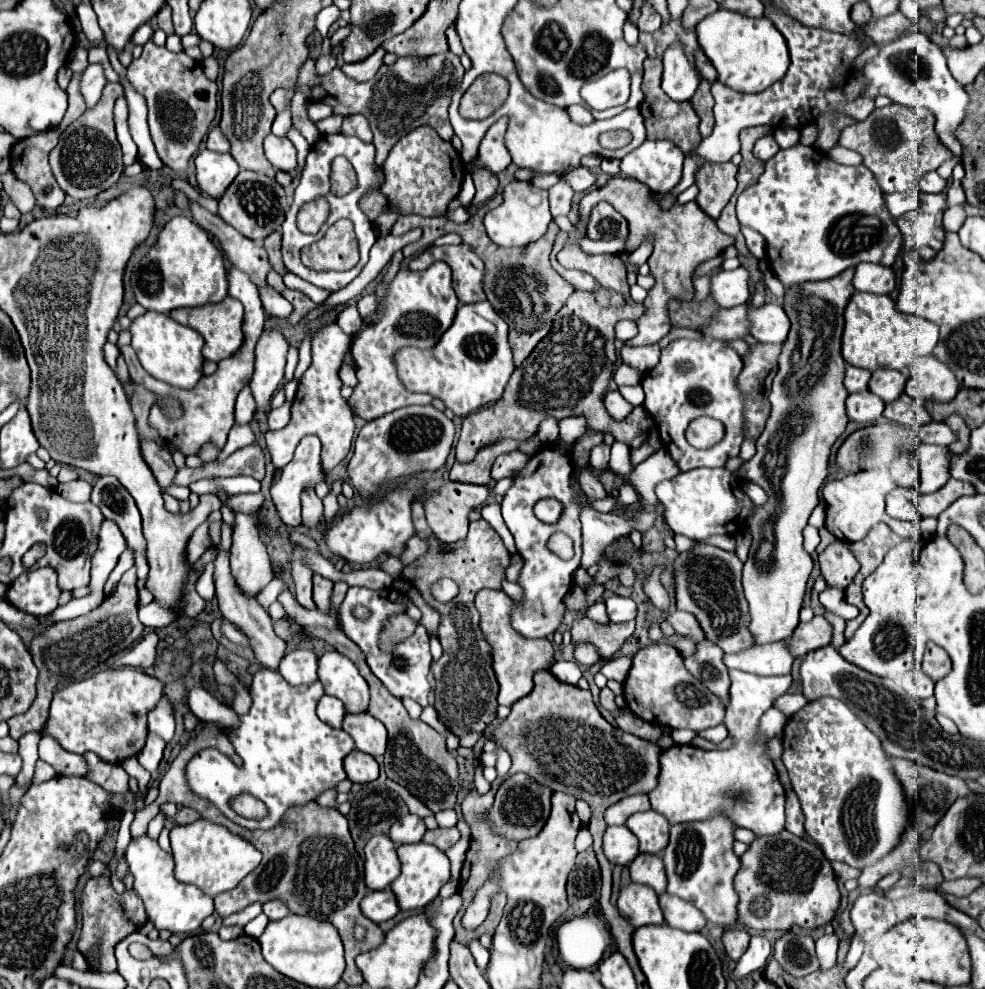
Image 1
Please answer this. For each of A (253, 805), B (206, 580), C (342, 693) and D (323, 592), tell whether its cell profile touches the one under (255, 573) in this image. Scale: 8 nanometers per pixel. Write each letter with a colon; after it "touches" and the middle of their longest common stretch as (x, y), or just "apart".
A: apart
B: apart
C: apart
D: apart

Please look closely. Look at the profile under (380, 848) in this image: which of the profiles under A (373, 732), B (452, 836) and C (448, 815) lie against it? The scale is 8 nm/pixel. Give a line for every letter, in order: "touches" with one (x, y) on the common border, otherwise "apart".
A: apart
B: apart
C: apart

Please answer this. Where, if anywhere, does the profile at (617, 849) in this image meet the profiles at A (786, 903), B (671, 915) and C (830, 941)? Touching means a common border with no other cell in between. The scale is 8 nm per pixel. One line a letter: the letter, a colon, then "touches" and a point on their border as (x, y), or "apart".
A: apart
B: apart
C: apart

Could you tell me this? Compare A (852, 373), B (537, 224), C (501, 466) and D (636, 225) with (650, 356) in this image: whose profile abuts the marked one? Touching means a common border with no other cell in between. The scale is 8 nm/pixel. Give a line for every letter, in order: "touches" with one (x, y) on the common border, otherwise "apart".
A: apart
B: apart
C: apart
D: touches (641, 345)

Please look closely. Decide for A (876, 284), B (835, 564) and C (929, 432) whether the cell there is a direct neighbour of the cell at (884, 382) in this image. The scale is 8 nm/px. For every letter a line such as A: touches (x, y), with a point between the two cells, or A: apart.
A: apart
B: apart
C: apart

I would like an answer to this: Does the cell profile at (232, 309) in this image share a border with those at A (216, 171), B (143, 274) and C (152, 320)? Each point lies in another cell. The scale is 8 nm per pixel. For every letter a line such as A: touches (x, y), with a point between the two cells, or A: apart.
A: apart
B: touches (198, 306)
C: touches (193, 330)

